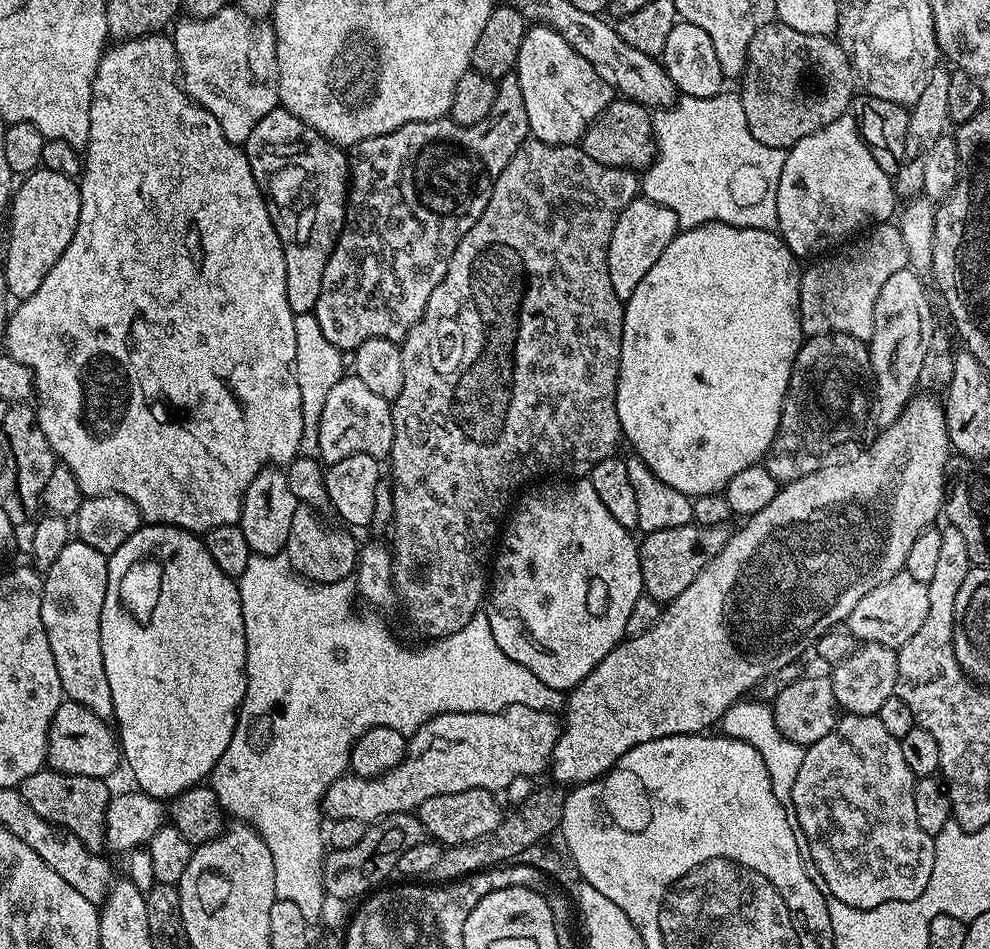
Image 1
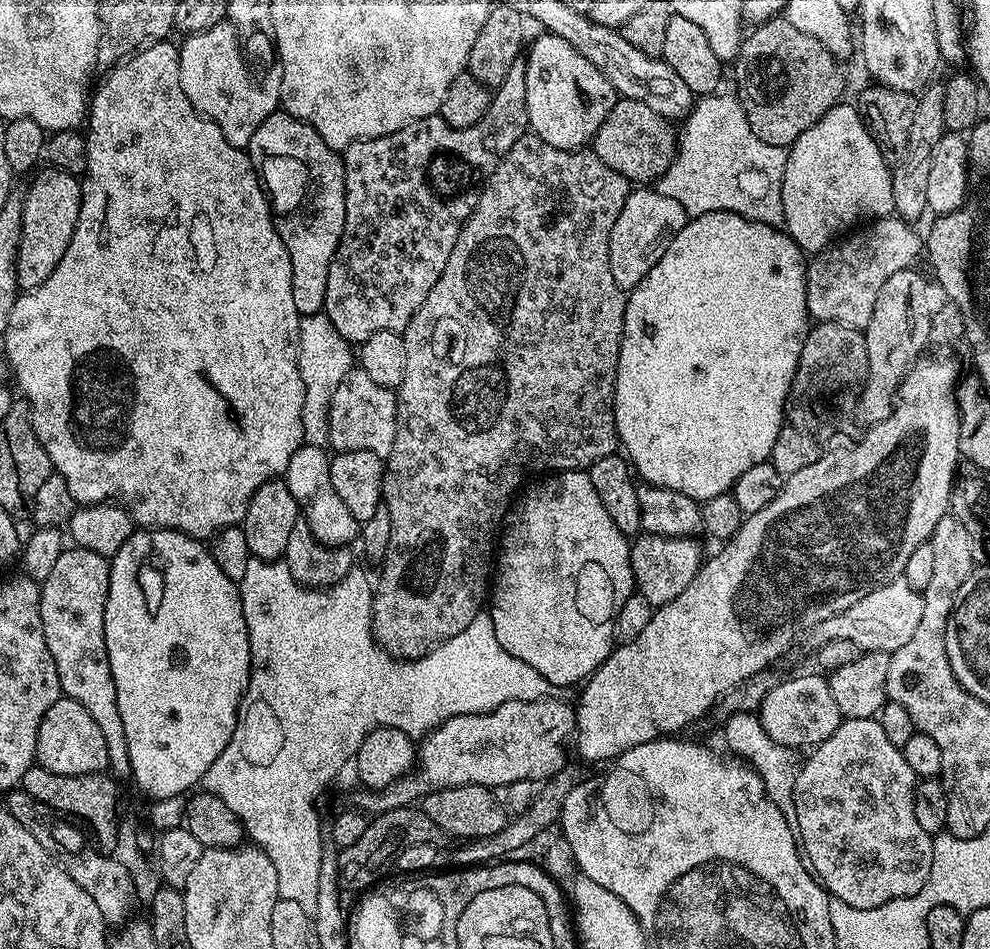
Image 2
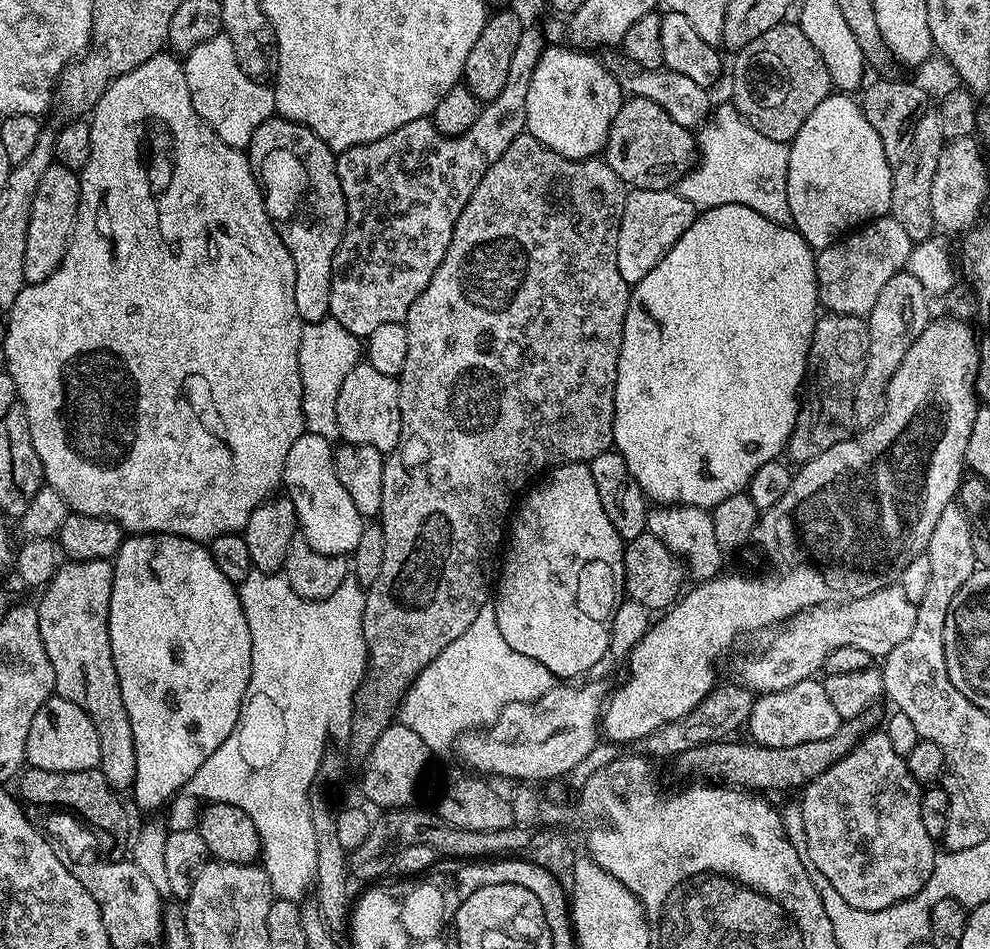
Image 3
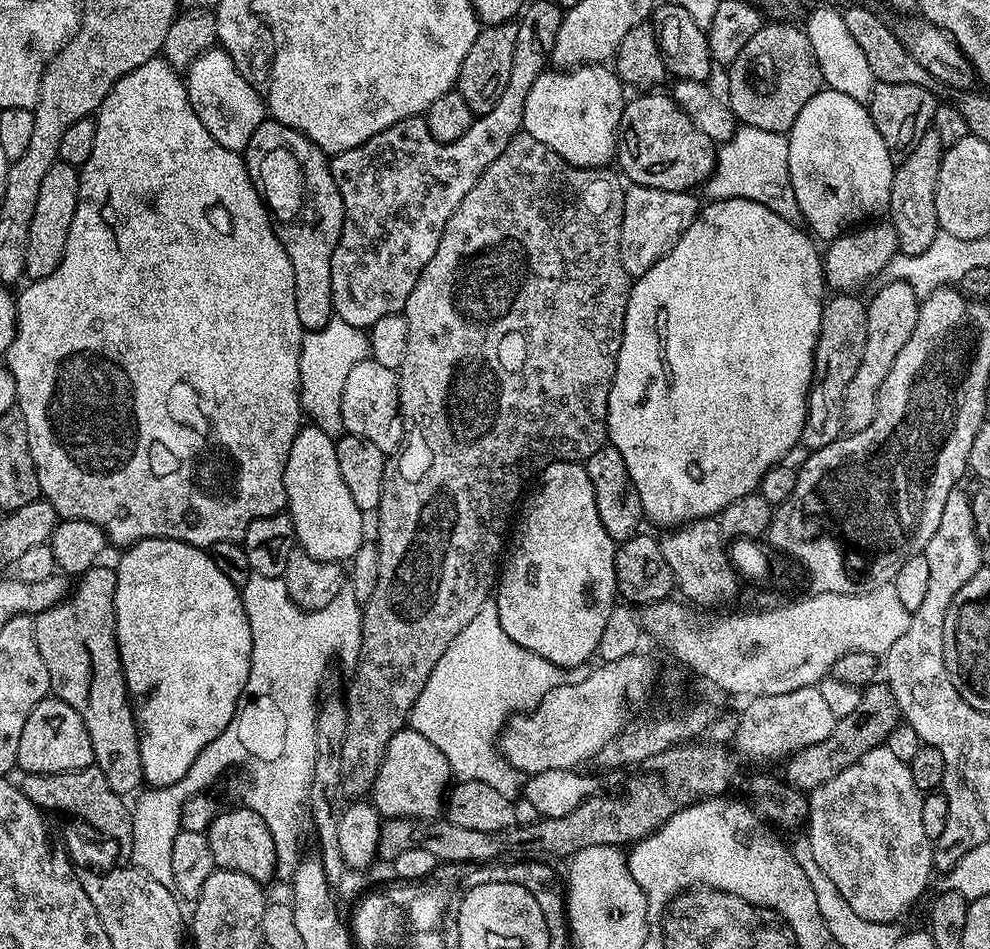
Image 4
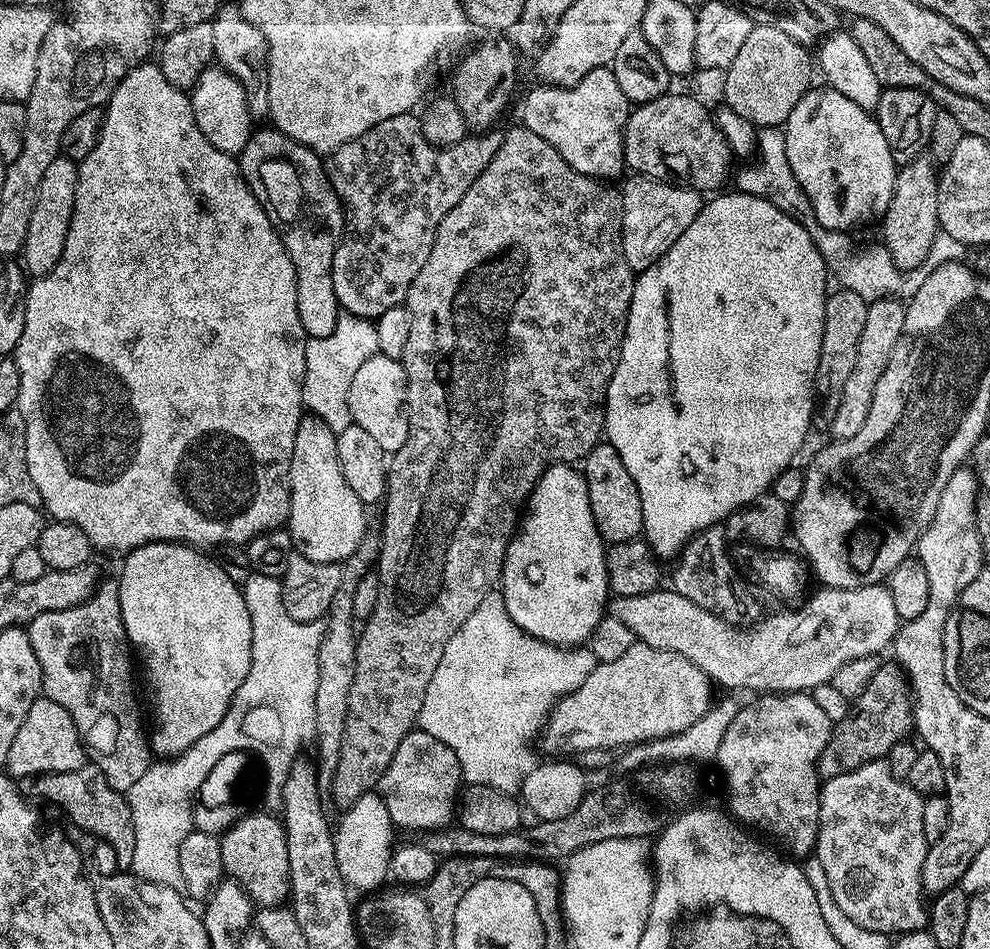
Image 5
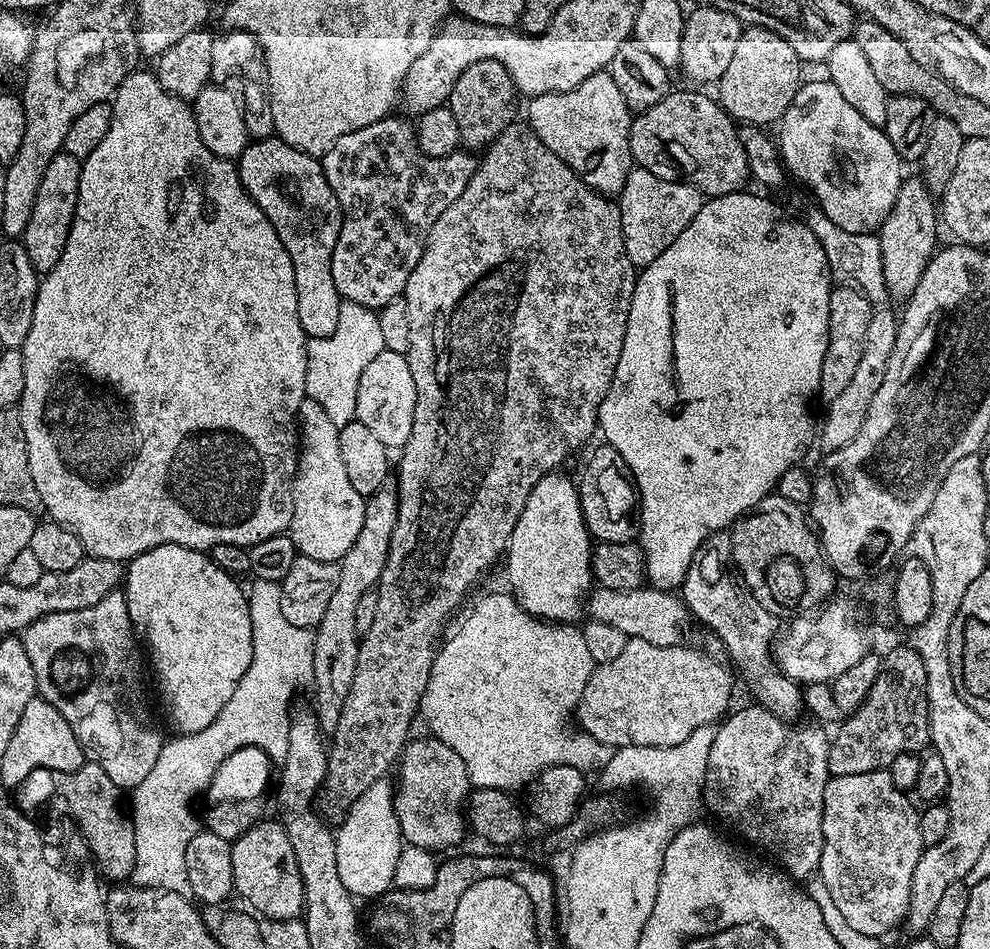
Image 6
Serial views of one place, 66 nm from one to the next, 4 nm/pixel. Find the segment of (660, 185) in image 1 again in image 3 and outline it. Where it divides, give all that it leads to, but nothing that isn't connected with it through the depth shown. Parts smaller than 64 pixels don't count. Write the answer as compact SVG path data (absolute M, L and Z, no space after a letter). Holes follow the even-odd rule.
M725 102L721 108L719 105L710 120L699 129L698 159L692 171L680 179L680 196L698 210L727 204L750 206L750 210L758 210L758 214L762 214L762 218L770 218L770 222L791 225L790 198L786 198L790 162L788 144L774 142L774 138L758 134L758 130L742 118L731 102Z

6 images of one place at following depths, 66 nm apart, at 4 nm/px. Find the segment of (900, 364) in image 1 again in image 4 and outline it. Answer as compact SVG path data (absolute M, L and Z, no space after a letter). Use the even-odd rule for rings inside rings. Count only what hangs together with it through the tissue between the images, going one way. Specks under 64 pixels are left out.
M888 280L867 301L866 314L866 350L862 350L862 362L858 362L858 370L853 380L846 385L846 402L844 403L844 432L861 432L874 422L874 414L878 410L878 390L882 390L882 382L886 374L890 374L890 366L894 366L894 358L898 358L898 350L906 346L910 334L914 334L914 322L918 322L921 301L916 291L904 280Z

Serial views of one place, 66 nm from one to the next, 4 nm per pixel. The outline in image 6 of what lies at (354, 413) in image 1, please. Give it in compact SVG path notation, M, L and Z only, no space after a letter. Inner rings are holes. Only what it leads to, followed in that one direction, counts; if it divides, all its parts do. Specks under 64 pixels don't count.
M385 350L370 361L366 370L362 370L362 382L358 382L356 419L362 422L362 426L367 426L389 450L403 449L404 443L410 438L415 405L414 374L410 374L405 353Z

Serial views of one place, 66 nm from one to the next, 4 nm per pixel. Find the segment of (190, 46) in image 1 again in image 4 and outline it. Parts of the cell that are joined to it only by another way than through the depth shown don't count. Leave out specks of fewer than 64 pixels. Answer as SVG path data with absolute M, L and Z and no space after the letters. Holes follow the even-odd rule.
M213 46L194 61L186 69L186 83L190 106L194 106L194 114L202 121L202 126L210 130L210 138L226 150L243 153L248 147L250 138L254 138L254 130L266 119L266 100L258 93L257 85L246 82L242 74L238 74L238 66L230 58L230 54L219 46Z

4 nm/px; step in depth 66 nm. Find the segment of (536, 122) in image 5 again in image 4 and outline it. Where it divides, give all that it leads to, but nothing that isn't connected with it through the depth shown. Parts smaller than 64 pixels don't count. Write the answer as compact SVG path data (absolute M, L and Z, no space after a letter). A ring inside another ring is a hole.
M603 63L581 64L578 68L567 70L545 70L538 82L530 86L530 94L526 94L523 131L538 138L538 142L546 142L550 150L579 168L602 168L611 165L616 155L616 135L626 103L624 92L626 93L626 88L620 77Z

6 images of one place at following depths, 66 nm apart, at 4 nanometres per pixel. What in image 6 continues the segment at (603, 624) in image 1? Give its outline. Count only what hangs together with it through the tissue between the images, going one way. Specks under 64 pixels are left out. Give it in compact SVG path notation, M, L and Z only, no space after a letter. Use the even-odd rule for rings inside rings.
M560 472L548 473L535 484L519 515L506 549L506 572L511 595L532 616L557 624L571 624L579 621L584 610L584 601L594 584L592 575L593 543L585 525L581 510L580 493L574 480Z

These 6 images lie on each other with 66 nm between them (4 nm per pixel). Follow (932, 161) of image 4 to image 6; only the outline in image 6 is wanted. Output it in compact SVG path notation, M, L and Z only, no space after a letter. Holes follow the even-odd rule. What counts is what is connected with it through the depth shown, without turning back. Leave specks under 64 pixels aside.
M919 178L901 179L898 198L894 198L890 214L886 214L878 229L882 278L886 278L886 290L891 299L904 302L914 294L914 286L918 286L926 266L938 251L936 224L938 228L938 204L932 191Z

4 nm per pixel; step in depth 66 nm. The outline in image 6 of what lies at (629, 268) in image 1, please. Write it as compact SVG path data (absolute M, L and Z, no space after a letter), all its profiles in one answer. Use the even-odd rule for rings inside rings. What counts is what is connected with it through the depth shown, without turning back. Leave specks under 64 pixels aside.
M634 166L626 178L626 186L620 191L618 203L622 214L622 238L626 254L637 269L647 266L666 250L690 226L694 214L703 206L706 199L700 189L692 184L676 180L663 180L650 168Z

